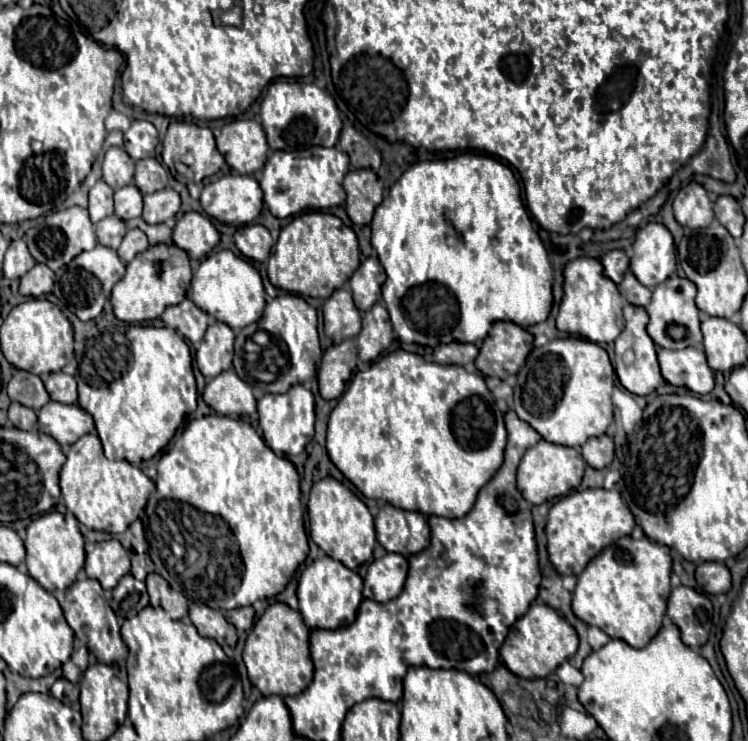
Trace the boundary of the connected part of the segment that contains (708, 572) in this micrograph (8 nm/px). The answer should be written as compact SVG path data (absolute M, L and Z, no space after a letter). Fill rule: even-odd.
M716 561L700 563L696 567L696 581L710 595L726 593L732 587L728 567L724 563L716 563Z

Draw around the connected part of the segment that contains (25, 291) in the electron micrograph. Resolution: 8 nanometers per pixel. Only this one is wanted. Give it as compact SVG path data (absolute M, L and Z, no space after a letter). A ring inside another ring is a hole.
M36 263L22 279L20 279L20 293L26 297L40 297L50 293L54 287L54 271L48 265Z

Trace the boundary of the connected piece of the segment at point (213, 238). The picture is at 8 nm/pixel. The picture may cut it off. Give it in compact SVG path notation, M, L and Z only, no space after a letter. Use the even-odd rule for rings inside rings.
M190 211L176 221L172 239L190 259L202 259L216 247L220 235L206 215Z

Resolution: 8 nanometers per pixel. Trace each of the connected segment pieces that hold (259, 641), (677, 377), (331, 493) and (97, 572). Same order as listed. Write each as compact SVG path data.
M274 603L266 609L266 613L252 627L246 645L244 645L244 663L248 667L248 677L252 685L256 685L262 695L298 695L302 693L312 677L314 665L310 659L310 629L306 629L302 615L290 609L286 603Z
M686 347L678 351L660 349L658 361L662 377L678 387L688 387L690 391L704 395L714 389L714 371L708 367L706 355L700 347Z
M324 477L312 485L308 517L312 539L326 555L344 563L348 569L358 569L362 563L372 561L372 549L376 545L374 517L370 515L366 503L358 495L354 495L342 481Z
M116 539L96 543L86 555L86 573L90 579L100 581L102 589L114 589L114 585L118 585L118 581L130 573L128 551Z

